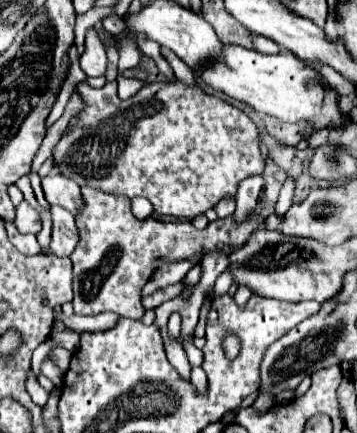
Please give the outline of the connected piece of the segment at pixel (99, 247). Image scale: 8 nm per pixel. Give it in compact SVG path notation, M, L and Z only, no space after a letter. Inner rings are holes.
M82 187L82 197L86 205L80 217L76 217L80 243L70 257L74 263L72 303L76 315L98 315L102 311L114 311L124 317L142 319L144 307L140 289L162 263L178 263L210 253L230 255L264 225L264 219L258 213L252 213L240 223L228 215L226 219L208 223L204 229L194 229L190 221L162 223L154 217L138 219L130 211L130 199L106 195L92 187Z

